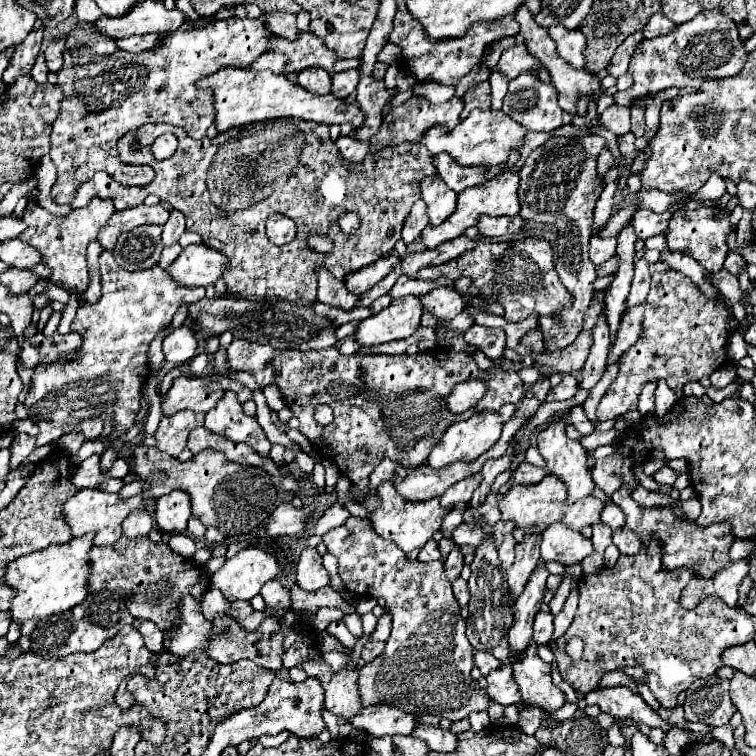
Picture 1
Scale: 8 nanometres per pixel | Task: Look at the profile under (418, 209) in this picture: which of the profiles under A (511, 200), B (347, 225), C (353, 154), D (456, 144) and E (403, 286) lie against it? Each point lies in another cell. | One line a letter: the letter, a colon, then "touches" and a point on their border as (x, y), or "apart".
A: touches (424, 229)
B: apart
C: apart
D: apart
E: apart

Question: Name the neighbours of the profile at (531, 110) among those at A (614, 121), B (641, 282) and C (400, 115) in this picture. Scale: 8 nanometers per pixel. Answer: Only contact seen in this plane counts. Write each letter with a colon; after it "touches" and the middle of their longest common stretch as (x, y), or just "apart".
A: apart
B: apart
C: apart

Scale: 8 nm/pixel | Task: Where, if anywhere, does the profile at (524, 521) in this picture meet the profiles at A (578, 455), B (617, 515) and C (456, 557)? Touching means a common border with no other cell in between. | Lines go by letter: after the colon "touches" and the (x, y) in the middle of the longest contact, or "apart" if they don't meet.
A: touches (567, 488)
B: touches (601, 512)
C: apart

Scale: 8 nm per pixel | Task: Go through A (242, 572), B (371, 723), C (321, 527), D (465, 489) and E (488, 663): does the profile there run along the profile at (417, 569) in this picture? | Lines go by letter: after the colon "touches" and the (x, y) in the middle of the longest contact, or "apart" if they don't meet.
A: apart
B: touches (394, 706)
C: touches (337, 526)
D: apart
E: touches (472, 658)

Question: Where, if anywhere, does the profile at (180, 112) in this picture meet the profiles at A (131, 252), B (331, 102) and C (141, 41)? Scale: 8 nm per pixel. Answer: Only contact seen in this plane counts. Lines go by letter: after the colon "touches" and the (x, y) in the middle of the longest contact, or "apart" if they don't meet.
A: apart
B: touches (210, 90)
C: touches (140, 51)

